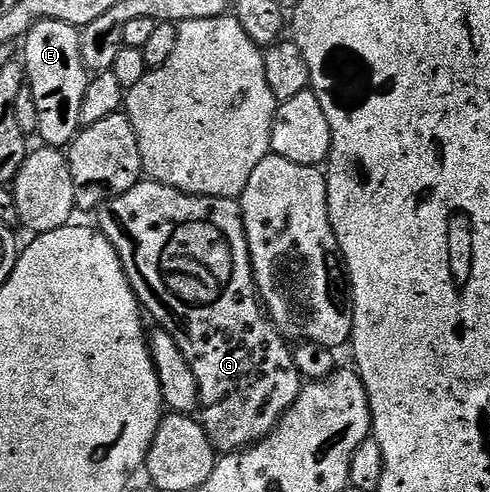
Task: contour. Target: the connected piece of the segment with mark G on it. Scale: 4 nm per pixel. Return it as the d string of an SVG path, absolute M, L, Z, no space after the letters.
M144 178L130 190L126 190L126 194L115 196L103 205L98 215L100 215L99 231L103 232L104 237L116 248L118 258L124 267L124 273L128 275L128 281L134 290L136 299L140 302L141 309L149 317L152 315L156 319L155 323L171 334L174 342L178 342L178 346L182 346L182 354L186 354L186 362L190 370L194 370L194 378L198 382L200 391L198 419L203 424L213 448L217 453L227 454L251 448L259 440L265 440L275 430L276 423L283 418L286 410L290 410L290 406L298 398L302 387L302 377L292 357L293 349L289 341L280 335L280 331L268 319L268 313L264 311L260 303L260 293L256 291L256 279L252 273L252 255L248 249L248 239L239 203L221 196L201 196L195 192L184 192L180 188L171 188L168 184L161 184L158 180Z

